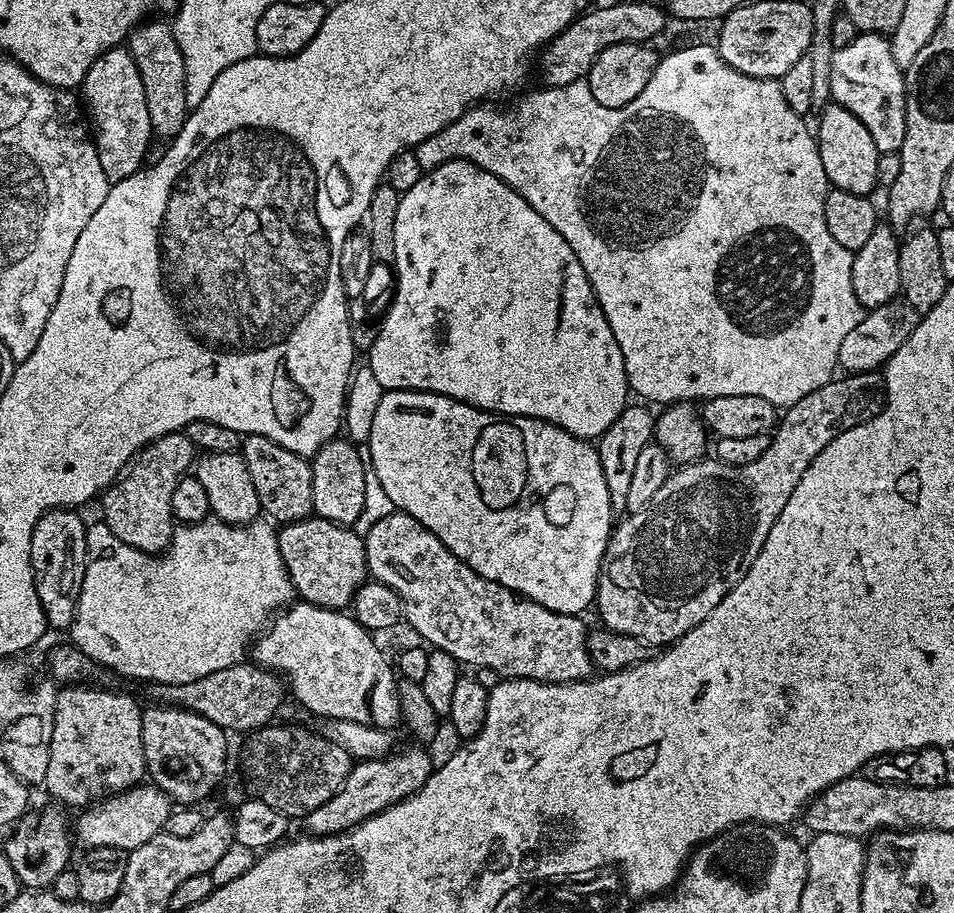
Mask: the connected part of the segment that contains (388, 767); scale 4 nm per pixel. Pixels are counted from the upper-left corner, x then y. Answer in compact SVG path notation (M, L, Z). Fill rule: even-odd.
M423 747L404 748L393 751L391 755L378 760L361 760L353 763L350 774L344 785L330 798L330 802L322 802L308 813L307 831L314 836L336 836L340 832L349 832L366 818L386 810L390 805L402 802L412 796L428 780L434 771L434 763L423 752ZM401 750L401 752L400 752Z

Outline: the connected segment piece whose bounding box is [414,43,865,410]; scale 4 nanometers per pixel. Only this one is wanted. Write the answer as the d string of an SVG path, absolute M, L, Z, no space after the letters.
M708 43L692 44L689 48L680 48L677 52L670 53L669 56L661 55L657 59L654 74L650 74L650 82L646 82L646 90L642 90L642 94L638 94L638 98L634 98L634 102L621 108L607 108L599 104L594 98L594 94L590 94L587 79L570 82L570 86L541 87L539 91L522 97L513 108L491 108L491 103L481 102L466 109L454 122L450 122L450 126L446 126L438 134L434 134L423 140L421 144L416 145L414 151L418 158L418 166L421 170L427 170L442 166L451 160L468 160L471 164L477 164L482 170L486 170L497 176L502 182L506 182L508 188L513 188L520 195L521 200L530 202L530 206L534 206L534 210L538 210L538 214L542 214L542 218L546 218L546 222L550 222L550 226L554 226L554 230L558 230L558 234L562 234L562 238L566 238L570 250L574 250L578 262L582 262L582 270L586 270L586 278L594 290L596 301L600 303L602 314L606 314L606 322L610 322L610 330L614 330L614 338L618 342L618 350L622 350L622 362L626 366L628 387L635 395L637 392L641 396L637 396L641 401L653 400L654 403L660 404L659 406L667 406L681 402L703 402L714 396L754 395L755 397L766 398L766 401L776 405L777 409L787 410L794 402L806 398L806 394L814 394L814 390L818 390L833 379L835 372L832 371L837 371L838 368L836 363L838 346L842 346L846 334L850 334L850 330L854 330L854 326L858 326L858 322L864 317L865 309L861 308L858 298L854 294L854 282L852 281L853 253L848 252L842 246L838 246L838 242L834 242L834 234L830 234L830 230L826 230L824 199L830 185L826 178L826 170L822 170L820 147L816 144L813 129L811 127L808 129L804 125L806 123L805 117L800 116L794 110L790 110L790 102L786 102L786 97L782 94L779 79L763 80L734 70L724 61L715 47Z

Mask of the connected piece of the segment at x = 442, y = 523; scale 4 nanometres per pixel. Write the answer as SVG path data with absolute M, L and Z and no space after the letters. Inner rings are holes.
M388 390L378 402L378 410L374 413L366 451L372 459L374 474L378 474L378 482L382 482L382 490L386 490L393 509L422 522L422 526L434 533L459 560L466 562L470 570L490 582L506 586L517 596L538 602L546 606L546 610L554 610L558 614L580 616L587 608L593 607L596 585L602 576L604 549L608 547L608 537L612 535L614 527L614 513L610 506L610 494L606 490L606 478L602 474L599 451L589 441L571 436L558 425L548 424L545 420L535 420L529 416L501 416L433 392Z

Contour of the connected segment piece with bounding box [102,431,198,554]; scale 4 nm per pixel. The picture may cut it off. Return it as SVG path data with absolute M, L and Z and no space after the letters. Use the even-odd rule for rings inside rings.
M183 431L171 432L147 444L136 459L124 469L119 480L115 480L102 493L104 516L102 523L122 542L143 552L160 554L171 545L174 531L174 517L170 498L174 498L174 486L183 476L189 475L198 449Z

